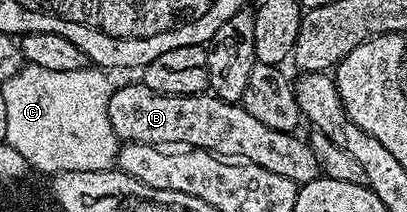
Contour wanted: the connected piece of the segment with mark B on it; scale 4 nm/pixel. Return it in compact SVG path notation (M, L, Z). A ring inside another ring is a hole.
M136 80L129 86L117 85L113 89L108 115L110 128L121 143L137 142L161 148L208 150L225 160L258 164L258 168L266 168L266 172L286 176L286 180L295 182L297 187L313 182L322 174L318 156L312 151L308 140L299 138L299 133L278 132L250 116L243 104L227 102L211 92L190 96L155 94L144 86L143 81Z

